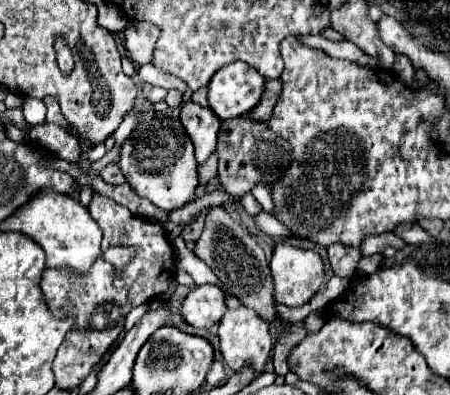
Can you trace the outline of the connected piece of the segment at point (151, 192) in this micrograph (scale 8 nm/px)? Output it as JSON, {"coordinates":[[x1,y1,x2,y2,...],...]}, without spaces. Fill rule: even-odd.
{"coordinates":[[145,117,135,125,119,151,119,167,131,189,155,207,173,211,195,199,197,161,193,143,177,117]]}

